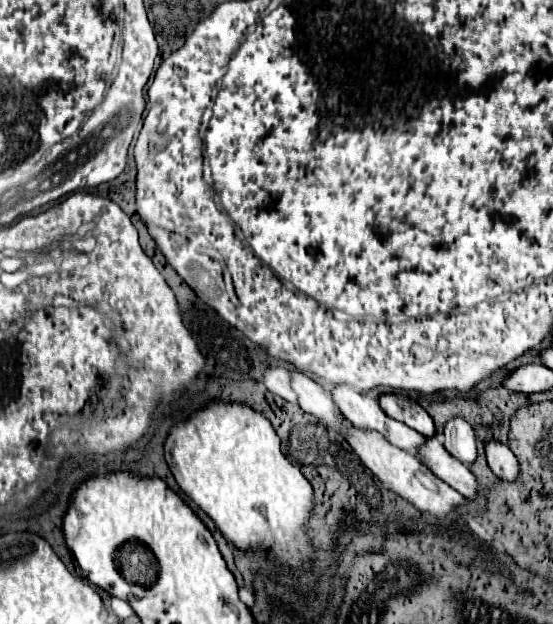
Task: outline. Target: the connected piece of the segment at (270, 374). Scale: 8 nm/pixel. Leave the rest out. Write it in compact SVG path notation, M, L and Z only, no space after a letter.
M277 366L277 368L267 368L265 376L263 376L263 384L267 386L267 390L275 396L281 396L283 400L297 404L297 394L291 388L291 374L287 368Z

